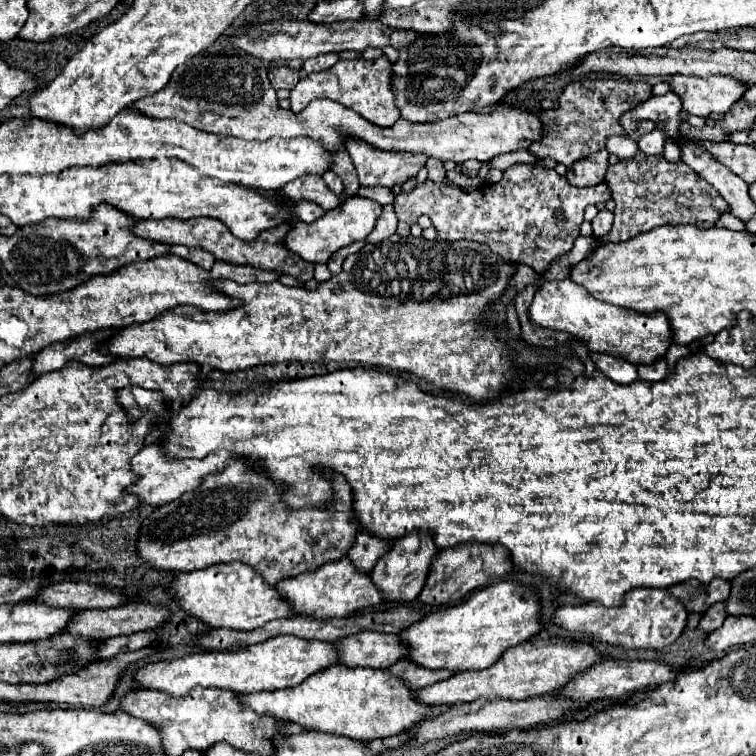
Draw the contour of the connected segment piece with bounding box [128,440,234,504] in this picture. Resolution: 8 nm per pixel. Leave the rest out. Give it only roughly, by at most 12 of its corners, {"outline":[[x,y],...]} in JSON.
{"outline":[[162,442],[132,458],[128,494],[166,504],[224,470],[228,450],[202,460],[168,458]]}

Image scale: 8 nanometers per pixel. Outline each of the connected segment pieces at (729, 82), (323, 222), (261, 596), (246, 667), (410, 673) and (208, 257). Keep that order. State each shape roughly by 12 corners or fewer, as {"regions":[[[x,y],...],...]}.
{"regions":[[[676,74],[670,90],[682,112],[708,118],[728,112],[746,92],[728,76]],[[352,196],[312,224],[292,224],[284,246],[306,262],[364,240],[382,206]],[[240,562],[174,576],[178,604],[212,628],[292,618]],[[274,636],[152,662],[140,688],[184,696],[298,686],[338,664],[322,640]],[[400,660],[388,670],[412,690],[426,688],[454,674],[428,670],[412,660]],[[170,246],[178,254],[204,270],[212,268],[214,256],[204,248]]]}

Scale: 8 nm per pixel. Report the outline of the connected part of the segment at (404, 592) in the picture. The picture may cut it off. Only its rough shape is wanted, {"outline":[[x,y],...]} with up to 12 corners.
{"outline":[[398,538],[370,576],[388,602],[414,602],[440,550]]}

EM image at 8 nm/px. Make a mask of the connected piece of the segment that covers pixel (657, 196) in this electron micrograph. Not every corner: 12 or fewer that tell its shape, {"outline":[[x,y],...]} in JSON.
{"outline":[[636,152],[608,166],[612,230],[712,228],[728,202],[684,162]]}

